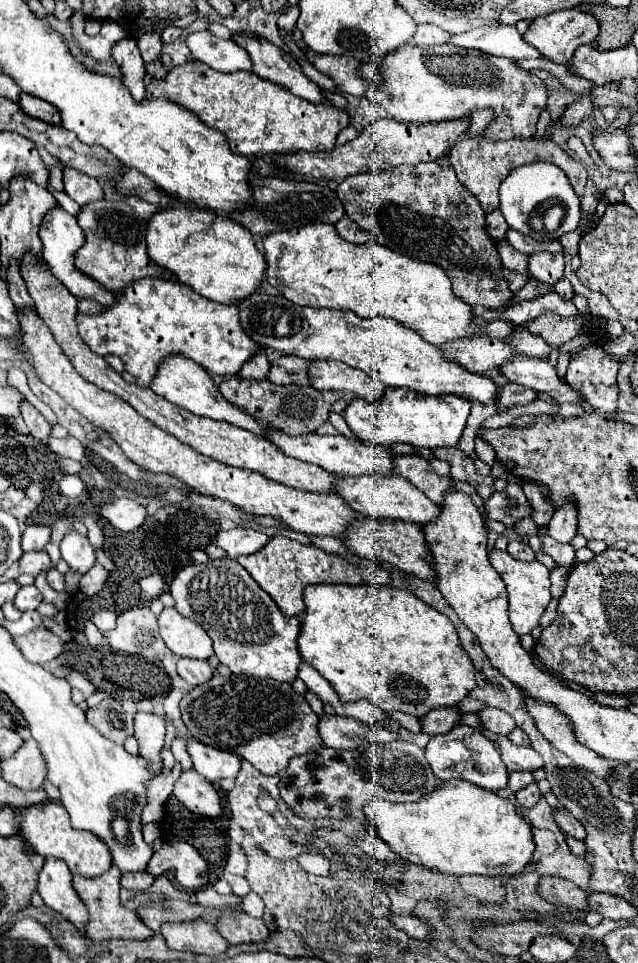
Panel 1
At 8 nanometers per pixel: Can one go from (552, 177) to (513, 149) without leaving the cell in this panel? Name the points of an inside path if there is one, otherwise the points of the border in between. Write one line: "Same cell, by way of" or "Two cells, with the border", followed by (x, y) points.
Two cells, with the border (500, 209), (499, 186), (505, 181), (505, 178), (519, 166), (540, 161), (555, 164), (555, 166), (562, 168), (571, 186), (580, 197)

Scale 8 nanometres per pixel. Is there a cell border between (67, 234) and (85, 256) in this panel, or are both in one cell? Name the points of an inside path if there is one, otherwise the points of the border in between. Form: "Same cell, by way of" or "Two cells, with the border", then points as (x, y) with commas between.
Two cells, with the border (76, 216), (79, 226), (83, 229), (85, 239), (83, 246), (75, 252), (73, 259), (75, 268), (80, 273), (92, 278), (92, 281), (97, 282)

